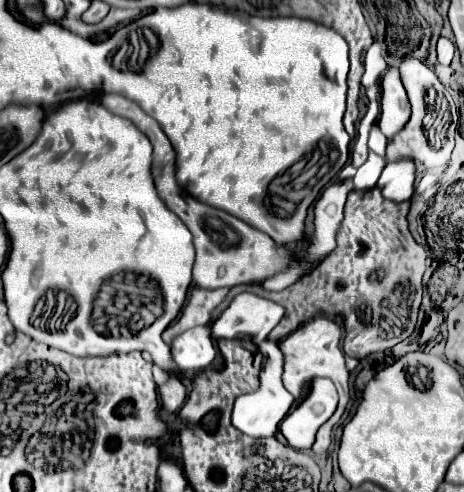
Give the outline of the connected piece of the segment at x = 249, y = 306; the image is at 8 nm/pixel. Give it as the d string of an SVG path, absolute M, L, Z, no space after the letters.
M247 292L239 294L219 316L215 338L241 338L259 344L279 324L283 312L273 300Z

